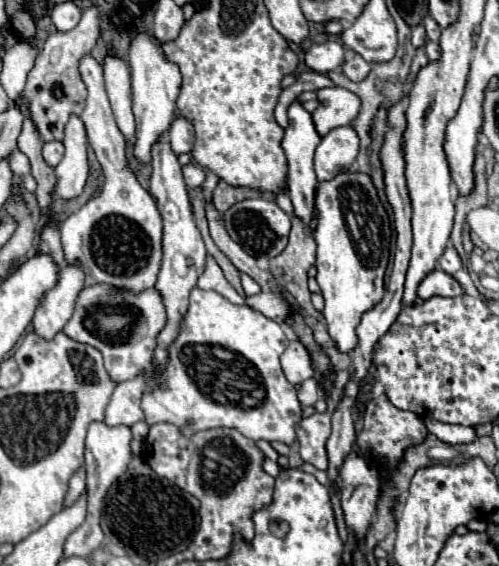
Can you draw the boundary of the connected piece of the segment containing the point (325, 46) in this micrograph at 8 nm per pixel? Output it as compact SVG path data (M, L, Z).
M326 40L322 44L312 44L304 52L304 62L310 70L328 74L344 62L344 46L338 40Z

